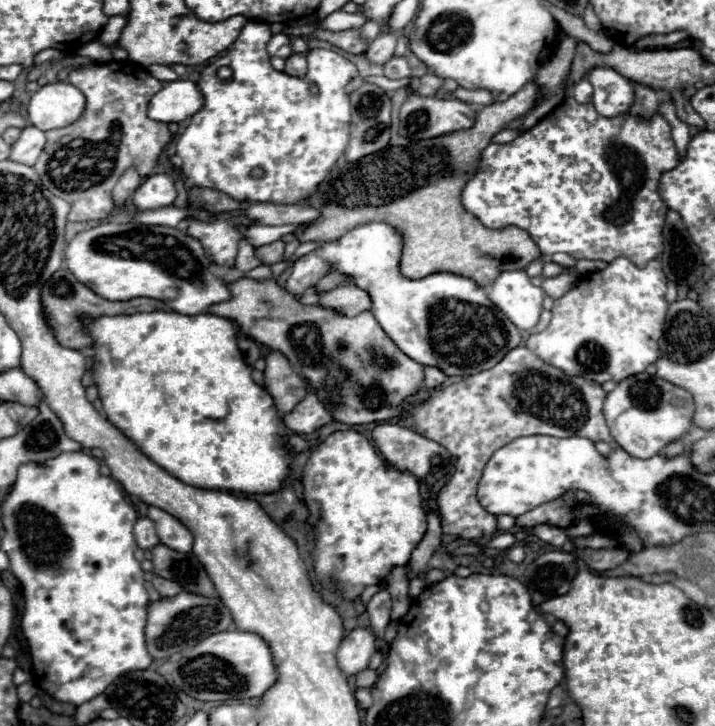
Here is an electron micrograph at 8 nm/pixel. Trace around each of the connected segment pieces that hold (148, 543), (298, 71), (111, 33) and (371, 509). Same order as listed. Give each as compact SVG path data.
M138 518L136 524L134 524L134 538L138 542L138 546L142 550L146 548L154 548L160 540L158 540L158 534L156 534L156 528L154 528L154 522L150 518Z
M292 54L286 58L286 74L290 76L304 76L308 70L308 64L306 64L306 56L304 54Z
M120 16L110 18L108 24L104 26L102 34L100 34L100 42L104 42L104 44L114 44L114 42L118 40L122 28L126 26L126 22L128 22L128 20L126 20L126 18L120 18Z
M354 430L332 432L308 458L302 474L306 504L310 508L314 568L322 582L342 588L346 598L356 598L370 584L380 584L392 566L404 566L410 560L414 546L426 534L426 512L422 506L420 482L386 464L366 436Z

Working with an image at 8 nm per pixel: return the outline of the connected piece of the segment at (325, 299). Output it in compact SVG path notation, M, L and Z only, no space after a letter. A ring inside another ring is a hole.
M344 284L324 292L318 304L322 304L322 308L334 308L342 316L356 316L370 308L370 298L364 290L352 284Z

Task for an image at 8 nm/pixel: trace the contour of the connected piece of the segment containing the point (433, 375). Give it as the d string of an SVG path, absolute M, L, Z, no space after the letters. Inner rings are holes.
M426 368L426 380L424 380L424 384L428 386L428 388L438 388L438 386L442 386L444 384L444 380L446 380L446 374L442 372L442 370L438 370L438 368Z

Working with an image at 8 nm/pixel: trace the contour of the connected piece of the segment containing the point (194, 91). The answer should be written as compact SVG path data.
M190 80L166 82L148 106L148 116L158 122L182 122L202 108L202 94Z

